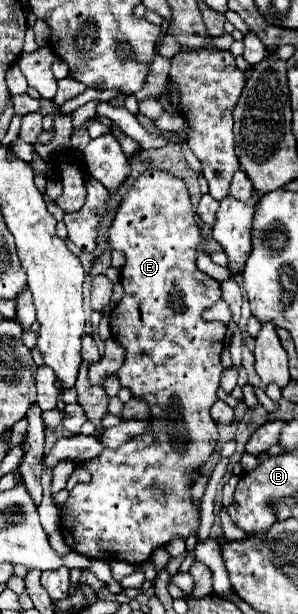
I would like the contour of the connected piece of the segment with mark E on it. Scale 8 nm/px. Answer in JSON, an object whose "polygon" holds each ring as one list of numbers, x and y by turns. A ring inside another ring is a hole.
{"polygon":[[151,168,151,170,145,170,135,182,133,186,129,188,129,192,125,194,125,198,121,200,117,212,115,212,115,218,109,226,109,238,107,238,107,244,111,250,119,250,125,254,125,264,121,268,121,284,125,288,125,296,123,300,111,310,109,318,111,318,111,334,113,338,125,348,125,362,123,366,119,368,119,380,121,380,121,386,127,386,133,396,141,396,147,400,149,408,151,408,151,430,149,434,141,434,131,440,125,442,123,446,119,446,117,449,105,448,103,452,95,460,87,460,87,464,77,464,75,468,85,468,89,474,91,474,91,482,87,484,77,484,71,492,69,492,69,498,65,502,65,510,61,512,61,524,59,524,59,530,67,542,67,546,87,558,93,558,93,560,105,560,105,562,111,562,111,560,125,560,133,566,139,566,141,562,149,560,151,558,151,552,157,548,157,546,163,546,167,544,173,536,183,536,187,538,191,532,197,530,199,526,199,514,197,510,193,508,191,504,191,482,189,480,189,472,191,470,199,470,201,464,205,464,209,460,209,454,213,452,215,444,219,442,219,432,217,432,217,426,209,414,209,408,213,406,213,402,217,400,217,390,219,390,219,376,223,372,223,366,221,366,221,350,223,350,223,338,225,338,225,330,227,326,223,322,209,322,203,318,203,312,207,308,211,308,219,298,221,298,221,288,219,288,219,282,213,280,211,276,207,276,205,272,201,272,197,268,197,252,201,248,201,244,205,242,205,236,203,236,203,230,197,226,195,222,195,214,191,210,191,202,189,202,189,190,187,190,187,184,183,178,177,178,173,172,167,172,167,170,159,170,159,168]]}

